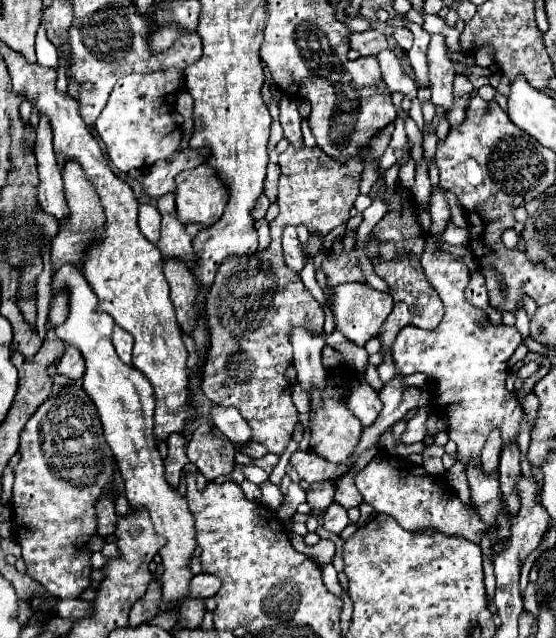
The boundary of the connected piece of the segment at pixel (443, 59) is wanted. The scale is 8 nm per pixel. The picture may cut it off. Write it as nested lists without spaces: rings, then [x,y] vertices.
[[[432,36],[428,46],[428,70],[430,70],[430,90],[432,102],[446,110],[452,108],[452,82],[456,76],[454,60],[448,56],[448,46],[444,36]]]

